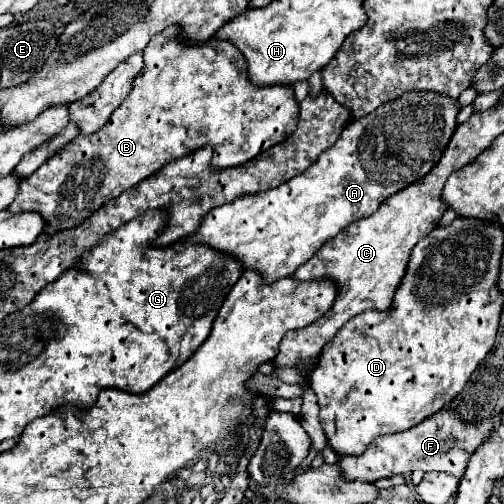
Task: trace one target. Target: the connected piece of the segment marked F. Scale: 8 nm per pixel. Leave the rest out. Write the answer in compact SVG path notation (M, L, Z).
M442 409L408 431L376 437L368 445L368 449L360 455L342 455L338 459L340 475L346 481L374 483L374 481L390 477L390 475L402 475L402 473L410 473L414 469L422 469L424 473L426 471L444 471L444 473L450 473L456 479L460 479L468 465L468 457L474 453L474 449L478 449L482 445L484 437L488 437L488 433L496 425L500 425L500 415L492 417L492 419L484 419L480 423L464 423L452 409Z

